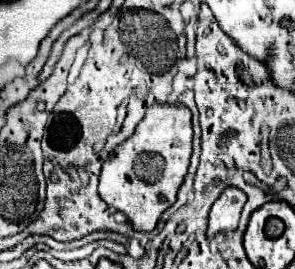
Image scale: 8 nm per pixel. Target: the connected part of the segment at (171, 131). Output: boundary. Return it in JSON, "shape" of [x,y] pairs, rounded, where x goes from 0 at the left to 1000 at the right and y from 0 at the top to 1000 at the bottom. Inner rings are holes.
{"shape":[[[515,390],[447,509],[414,524],[353,599],[339,732],[414,784],[461,859],[515,859],[542,799],[597,747],[651,569],[651,420],[624,390]]]}

